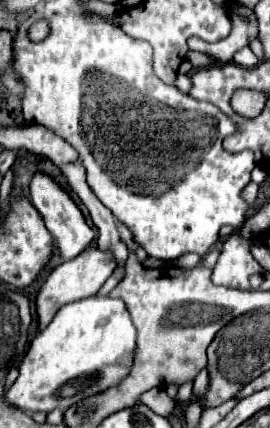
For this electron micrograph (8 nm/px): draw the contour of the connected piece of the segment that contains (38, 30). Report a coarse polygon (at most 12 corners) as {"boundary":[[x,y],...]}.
{"boundary":[[39,19],[29,27],[31,41],[45,39],[51,29],[47,19]]}

